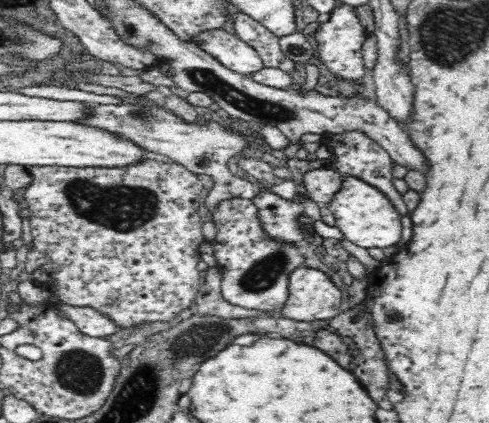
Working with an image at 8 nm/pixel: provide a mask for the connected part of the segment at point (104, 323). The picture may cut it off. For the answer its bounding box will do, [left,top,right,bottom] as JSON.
[59,303,124,336]

